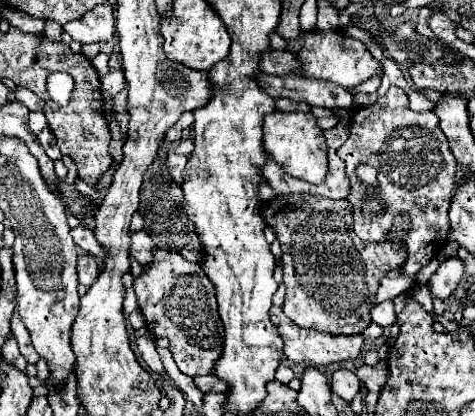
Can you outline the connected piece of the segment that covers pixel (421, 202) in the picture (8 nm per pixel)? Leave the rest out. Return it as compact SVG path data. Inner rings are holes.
M391 86L387 90L385 96L377 98L375 104L365 106L365 108L355 108L351 110L351 128L349 128L349 138L347 142L337 150L339 158L345 160L347 164L347 176L351 180L351 192L349 192L349 202L353 206L353 230L355 234L365 240L365 242L383 242L385 238L395 238L395 228L393 228L393 220L395 216L407 216L409 218L409 230L405 232L405 250L407 250L407 260L401 266L401 276L391 279L384 277L380 280L379 290L377 290L377 302L381 300L391 300L411 288L415 288L415 278L419 274L419 270L423 266L427 266L445 246L447 242L447 234L451 230L451 222L449 222L449 214L447 214L447 206L451 202L451 190L455 184L455 156L449 150L449 142L445 138L445 134L439 128L439 118L433 112L413 112L409 108L409 100L407 94L399 88L399 86ZM359 162L367 162L371 166L377 168L379 172L379 180L381 180L381 194L387 202L387 212L379 222L365 222L361 216L361 200L363 200L363 190L359 186L357 174L355 174L355 166Z

